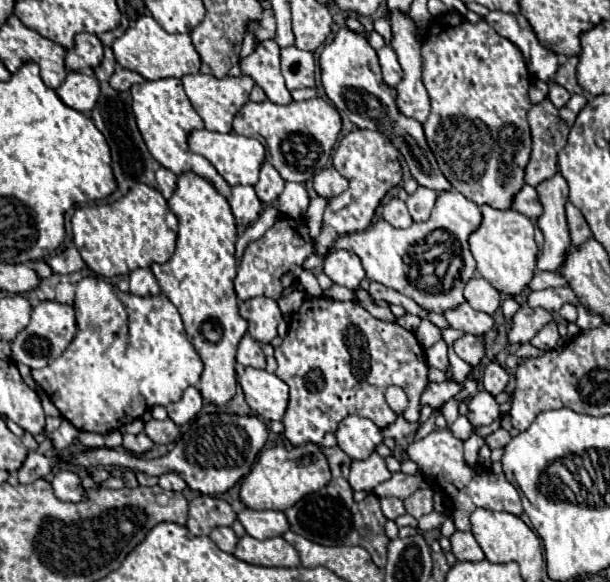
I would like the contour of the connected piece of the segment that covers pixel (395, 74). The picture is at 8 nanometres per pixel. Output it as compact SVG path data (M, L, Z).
M385 45L381 51L377 51L379 55L379 63L381 63L381 69L383 69L383 81L389 85L389 87L397 87L399 81L403 79L403 69L397 61L397 55L395 51Z

